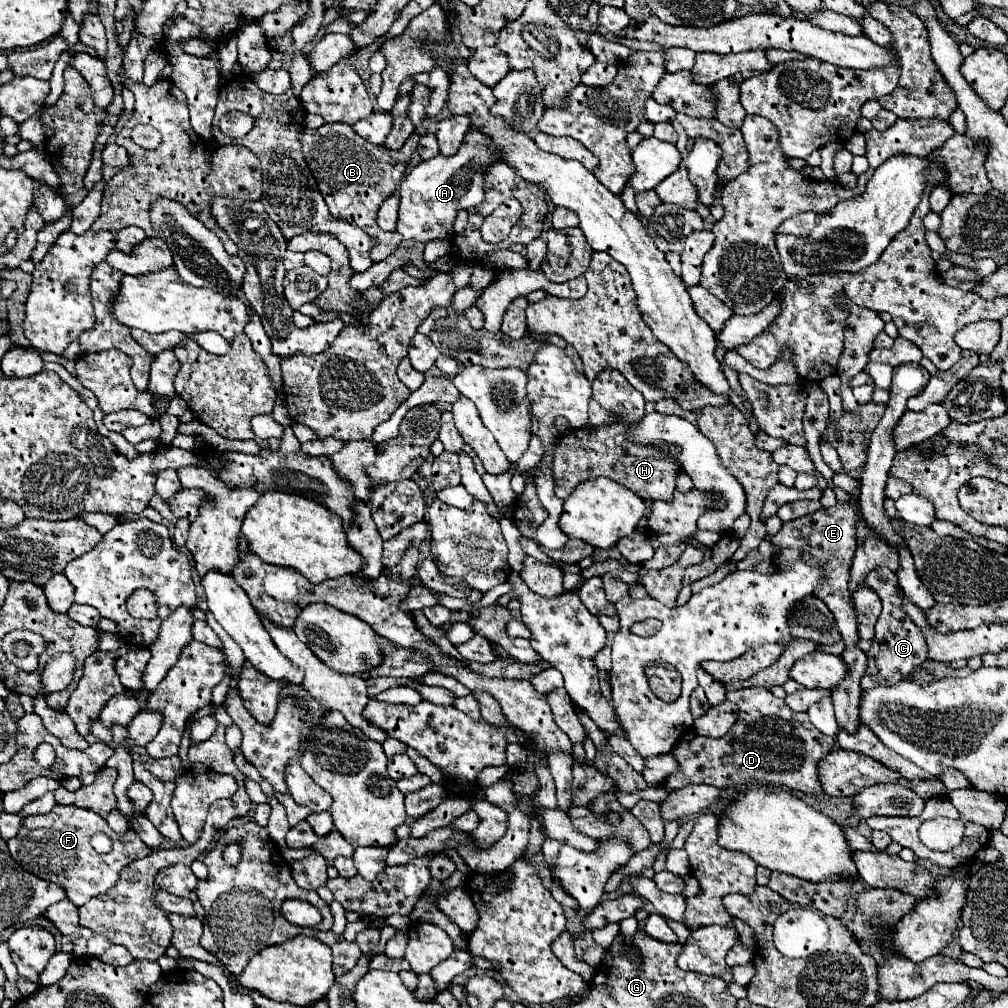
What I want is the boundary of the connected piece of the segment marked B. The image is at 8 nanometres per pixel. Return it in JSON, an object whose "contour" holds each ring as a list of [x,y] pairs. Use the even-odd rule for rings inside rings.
{"contour":[[[324,124],[316,130],[304,128],[300,134],[302,154],[306,158],[306,164],[310,166],[310,172],[318,180],[318,190],[322,192],[330,214],[366,230],[372,238],[378,240],[378,244],[370,252],[374,262],[380,262],[394,254],[394,250],[402,242],[402,236],[398,236],[396,232],[384,232],[376,226],[376,212],[380,204],[396,192],[396,186],[404,176],[410,154],[412,150],[416,150],[418,140],[420,138],[412,134],[402,150],[390,152],[384,146],[366,142],[352,130],[352,126],[346,124]]]}

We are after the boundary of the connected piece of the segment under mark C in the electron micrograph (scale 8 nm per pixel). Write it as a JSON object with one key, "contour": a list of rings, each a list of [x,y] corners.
{"contour":[[[878,568],[866,576],[866,586],[870,586],[882,600],[882,614],[876,622],[876,636],[872,640],[872,648],[866,652],[866,674],[862,676],[860,686],[874,688],[882,684],[894,684],[900,678],[908,676],[918,664],[922,664],[928,658],[926,650],[926,638],[918,626],[904,614],[902,610],[902,598],[898,594],[898,580],[896,574],[890,572],[888,568]]]}

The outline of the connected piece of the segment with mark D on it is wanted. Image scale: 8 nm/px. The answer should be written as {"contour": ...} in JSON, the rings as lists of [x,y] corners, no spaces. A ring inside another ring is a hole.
{"contour":[[[730,690],[726,692],[726,698],[740,706],[736,724],[722,738],[694,736],[690,742],[678,742],[672,756],[678,760],[680,768],[662,782],[662,788],[678,790],[688,784],[708,784],[716,788],[768,784],[824,796],[816,770],[818,762],[834,748],[834,738],[814,730],[806,712],[792,712],[786,702],[776,698],[770,690]]]}

